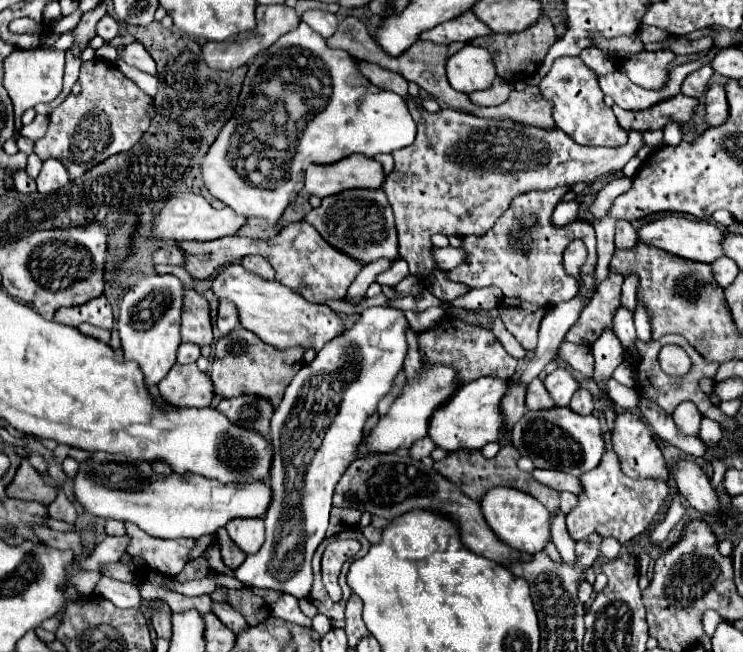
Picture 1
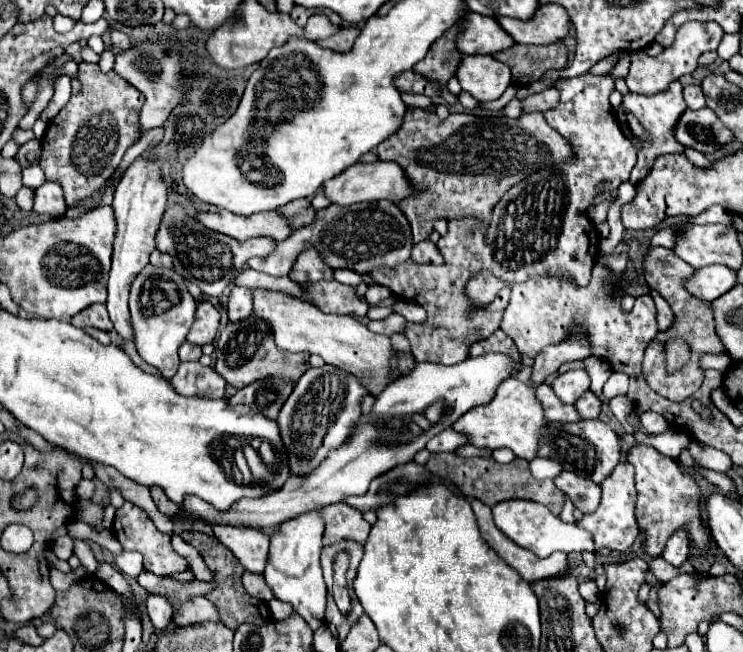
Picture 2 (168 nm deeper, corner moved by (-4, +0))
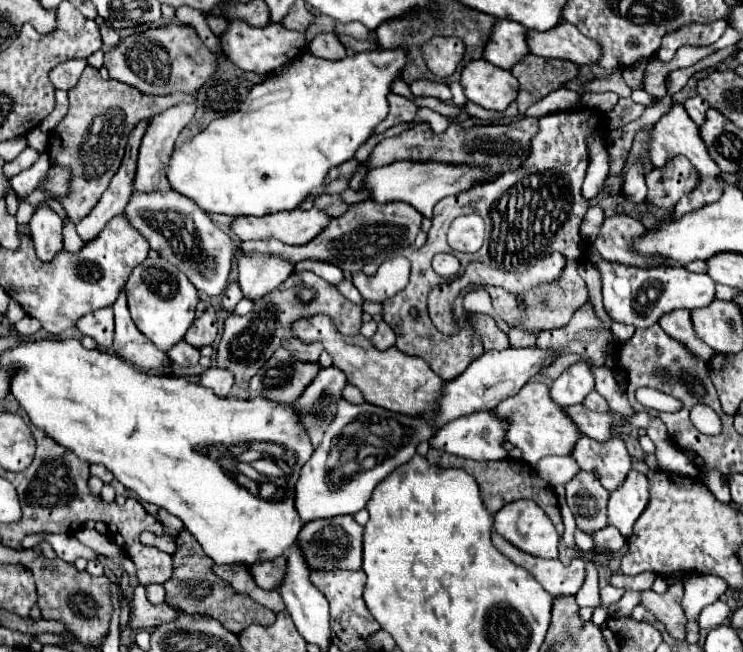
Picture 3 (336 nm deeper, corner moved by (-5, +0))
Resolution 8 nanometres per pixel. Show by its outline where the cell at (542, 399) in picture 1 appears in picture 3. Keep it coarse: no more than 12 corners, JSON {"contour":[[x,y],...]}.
{"contour":[[584,405],[564,411],[584,435],[604,441],[612,433],[610,413]]}

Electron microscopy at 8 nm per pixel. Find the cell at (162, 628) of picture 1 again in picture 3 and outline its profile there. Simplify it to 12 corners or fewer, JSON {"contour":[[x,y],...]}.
{"contour":[[148,585],[148,601],[152,605],[164,603],[164,587]]}

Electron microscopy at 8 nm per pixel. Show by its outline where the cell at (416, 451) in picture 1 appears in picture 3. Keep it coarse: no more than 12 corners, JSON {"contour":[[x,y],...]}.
{"contour":[[492,411],[444,425],[430,447],[488,461],[504,459],[506,423]]}

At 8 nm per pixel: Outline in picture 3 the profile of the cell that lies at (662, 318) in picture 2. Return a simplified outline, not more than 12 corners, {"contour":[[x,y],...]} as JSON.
{"contour":[[674,309],[658,323],[694,355],[710,361],[714,349],[694,333],[690,311]]}

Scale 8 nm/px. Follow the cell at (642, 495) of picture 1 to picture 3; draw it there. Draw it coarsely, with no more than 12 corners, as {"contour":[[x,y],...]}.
{"contour":[[632,469],[610,493],[608,523],[628,539],[648,503],[648,481]]}

